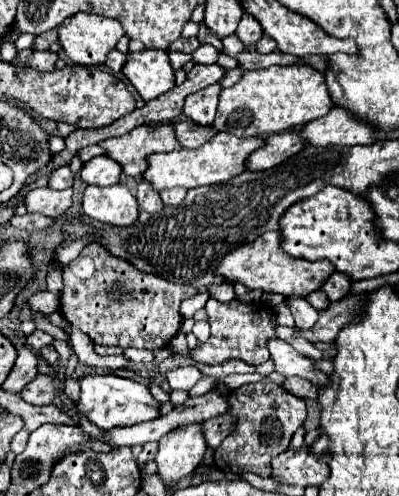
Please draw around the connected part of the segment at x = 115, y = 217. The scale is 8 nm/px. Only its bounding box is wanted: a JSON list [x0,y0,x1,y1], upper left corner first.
[83,184,139,228]

